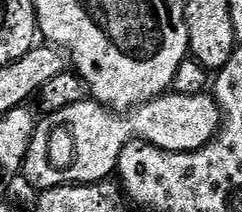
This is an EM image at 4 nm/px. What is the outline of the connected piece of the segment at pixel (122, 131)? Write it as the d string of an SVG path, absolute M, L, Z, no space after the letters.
M165 93L141 107L133 107L127 113L117 113L111 107L103 107L95 101L70 105L70 109L51 112L37 122L30 149L26 153L22 179L36 187L37 192L49 191L55 187L71 187L77 183L103 183L115 172L122 149L126 149L126 145L133 140L167 151L197 151L216 138L221 126L222 108L208 93L196 96Z

